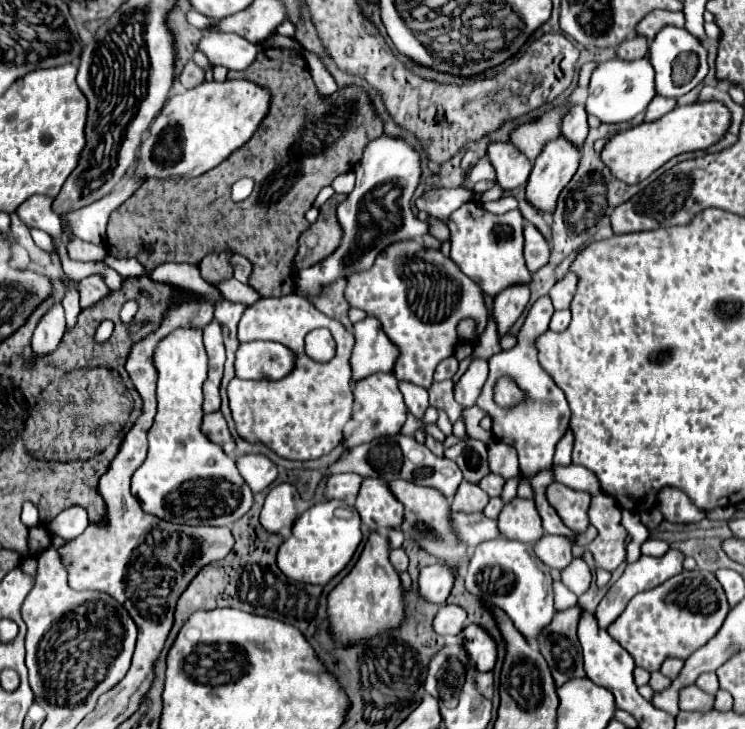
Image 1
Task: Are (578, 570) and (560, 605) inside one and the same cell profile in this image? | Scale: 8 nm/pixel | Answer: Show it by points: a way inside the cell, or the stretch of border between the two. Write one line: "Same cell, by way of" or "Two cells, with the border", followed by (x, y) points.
Two cells, with the border (561, 581), (576, 596), (578, 596)

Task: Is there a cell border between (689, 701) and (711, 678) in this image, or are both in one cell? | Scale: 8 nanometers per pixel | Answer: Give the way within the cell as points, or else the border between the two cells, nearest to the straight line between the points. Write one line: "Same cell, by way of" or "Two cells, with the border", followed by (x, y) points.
Two cells, with the border (695, 684), (697, 687), (702, 689), (702, 691), (706, 691), (706, 693), (711, 693), (712, 695), (716, 695)

